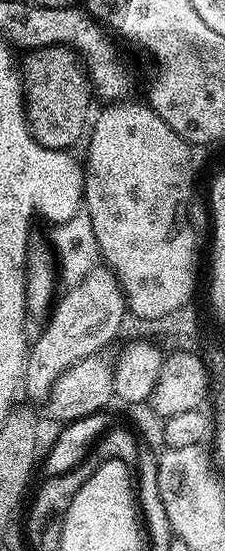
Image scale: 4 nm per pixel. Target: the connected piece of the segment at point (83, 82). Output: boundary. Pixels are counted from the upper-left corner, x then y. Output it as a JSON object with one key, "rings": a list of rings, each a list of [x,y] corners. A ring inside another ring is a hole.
{"rings":[[[50,45],[47,47],[34,47],[29,55],[19,63],[21,72],[21,84],[25,86],[25,116],[29,122],[31,133],[39,145],[56,151],[69,151],[77,142],[82,142],[87,128],[91,123],[91,111],[89,106],[95,103],[95,92],[89,82],[89,72],[85,70],[85,64],[81,62],[80,55],[72,47]]]}

